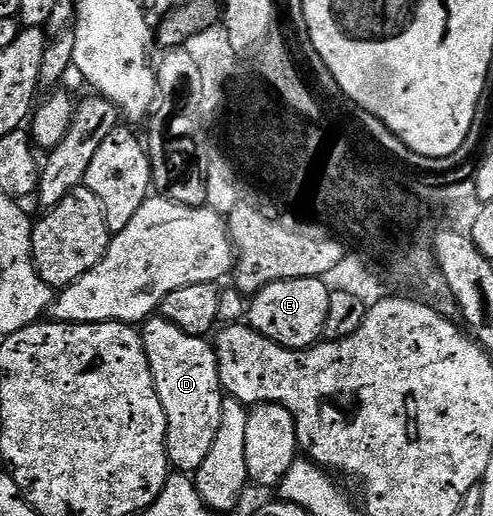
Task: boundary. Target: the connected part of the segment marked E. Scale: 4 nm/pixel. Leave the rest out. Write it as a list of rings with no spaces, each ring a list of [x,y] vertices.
[[[282,280],[266,284],[249,300],[249,324],[265,338],[283,348],[309,348],[323,335],[325,313],[332,289],[318,280]]]

